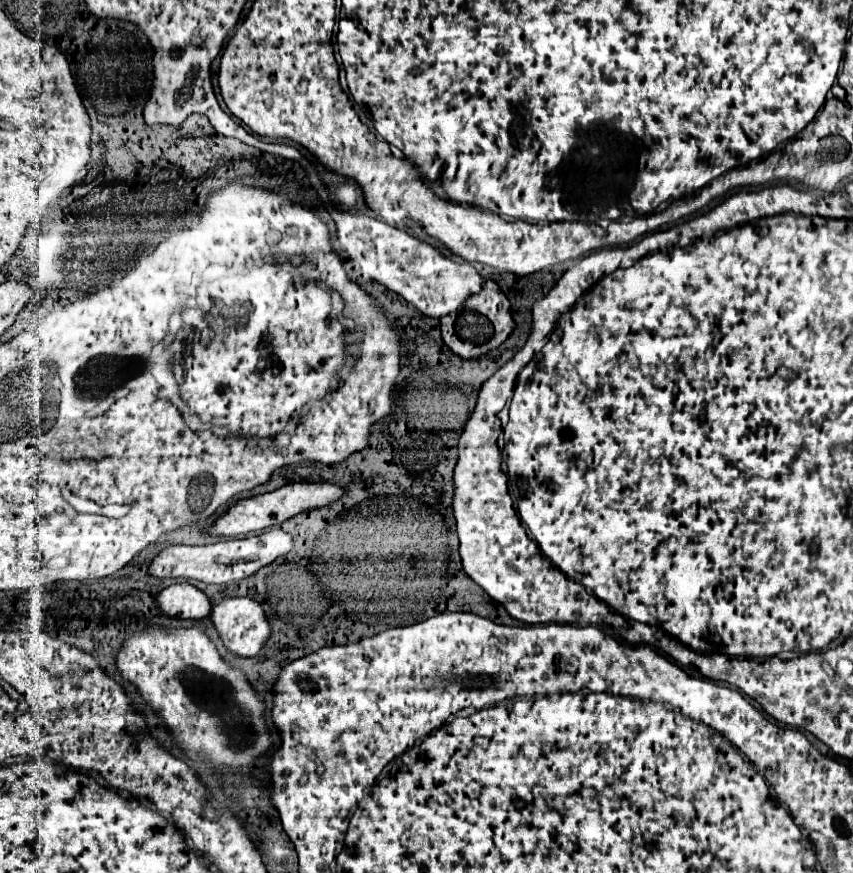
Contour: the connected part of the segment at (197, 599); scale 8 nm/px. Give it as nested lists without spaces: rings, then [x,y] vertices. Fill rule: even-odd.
[[[177,582],[157,596],[157,606],[167,616],[201,620],[211,614],[211,600],[189,582]]]

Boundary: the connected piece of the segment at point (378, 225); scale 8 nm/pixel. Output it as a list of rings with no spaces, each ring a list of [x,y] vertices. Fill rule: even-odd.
[[[335,208],[335,224],[339,244],[347,260],[353,262],[355,270],[363,270],[373,280],[377,280],[391,292],[397,292],[409,304],[431,318],[457,314],[465,306],[465,300],[483,288],[485,280],[473,268],[473,264],[457,264],[443,256],[439,248],[421,242],[407,232],[389,226],[387,222]]]

